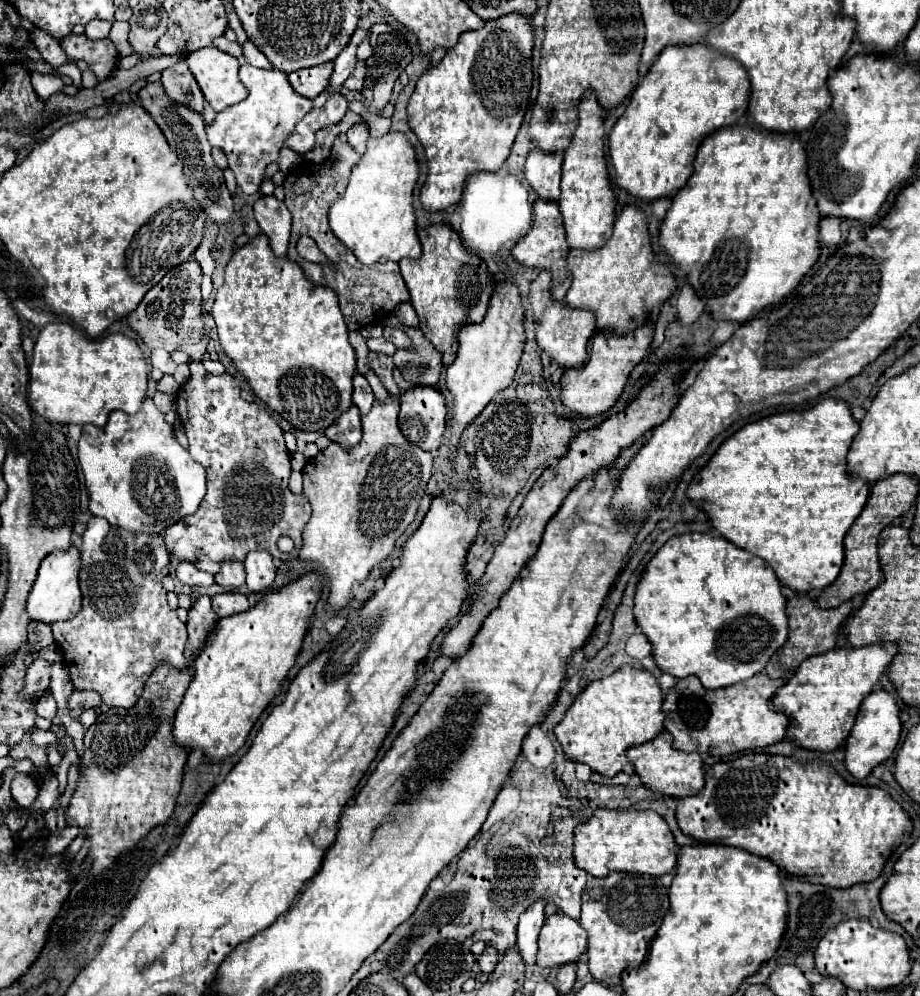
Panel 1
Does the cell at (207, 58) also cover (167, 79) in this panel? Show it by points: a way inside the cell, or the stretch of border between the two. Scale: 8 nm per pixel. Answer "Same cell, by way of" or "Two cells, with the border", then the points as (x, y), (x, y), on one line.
Two cells, with the border (184, 59), (191, 74), (195, 76), (195, 80), (199, 83), (206, 101)

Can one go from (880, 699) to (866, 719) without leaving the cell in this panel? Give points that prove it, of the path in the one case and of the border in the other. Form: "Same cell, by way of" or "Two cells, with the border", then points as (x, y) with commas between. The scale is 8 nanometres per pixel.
Same cell, by way of (883, 717)

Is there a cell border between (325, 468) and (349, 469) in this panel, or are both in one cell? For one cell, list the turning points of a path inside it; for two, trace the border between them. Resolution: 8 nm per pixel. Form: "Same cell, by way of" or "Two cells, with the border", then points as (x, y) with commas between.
Same cell, by way of (337, 471)

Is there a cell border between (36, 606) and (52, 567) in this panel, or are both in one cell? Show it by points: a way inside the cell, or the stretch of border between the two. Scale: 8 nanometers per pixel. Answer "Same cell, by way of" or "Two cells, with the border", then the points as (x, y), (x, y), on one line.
Same cell, by way of (52, 587)

